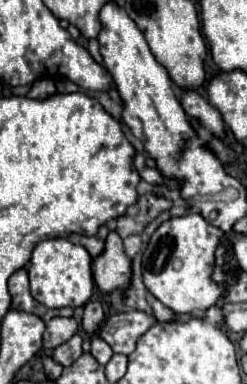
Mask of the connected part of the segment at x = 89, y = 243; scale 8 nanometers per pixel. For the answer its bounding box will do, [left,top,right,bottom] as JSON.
[69,235,105,257]

